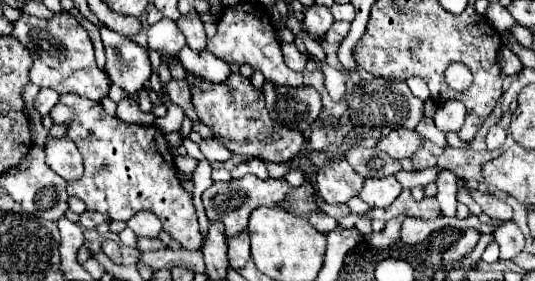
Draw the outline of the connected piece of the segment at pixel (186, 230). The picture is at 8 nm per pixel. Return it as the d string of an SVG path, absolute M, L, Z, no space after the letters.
M62 95L50 115L54 123L70 125L66 135L84 157L84 175L78 181L68 181L66 191L80 197L88 211L100 211L110 219L122 221L128 221L138 211L150 211L162 221L162 229L178 241L182 249L202 247L192 195L180 185L168 143L156 127L124 123L106 115L100 103L72 95Z

